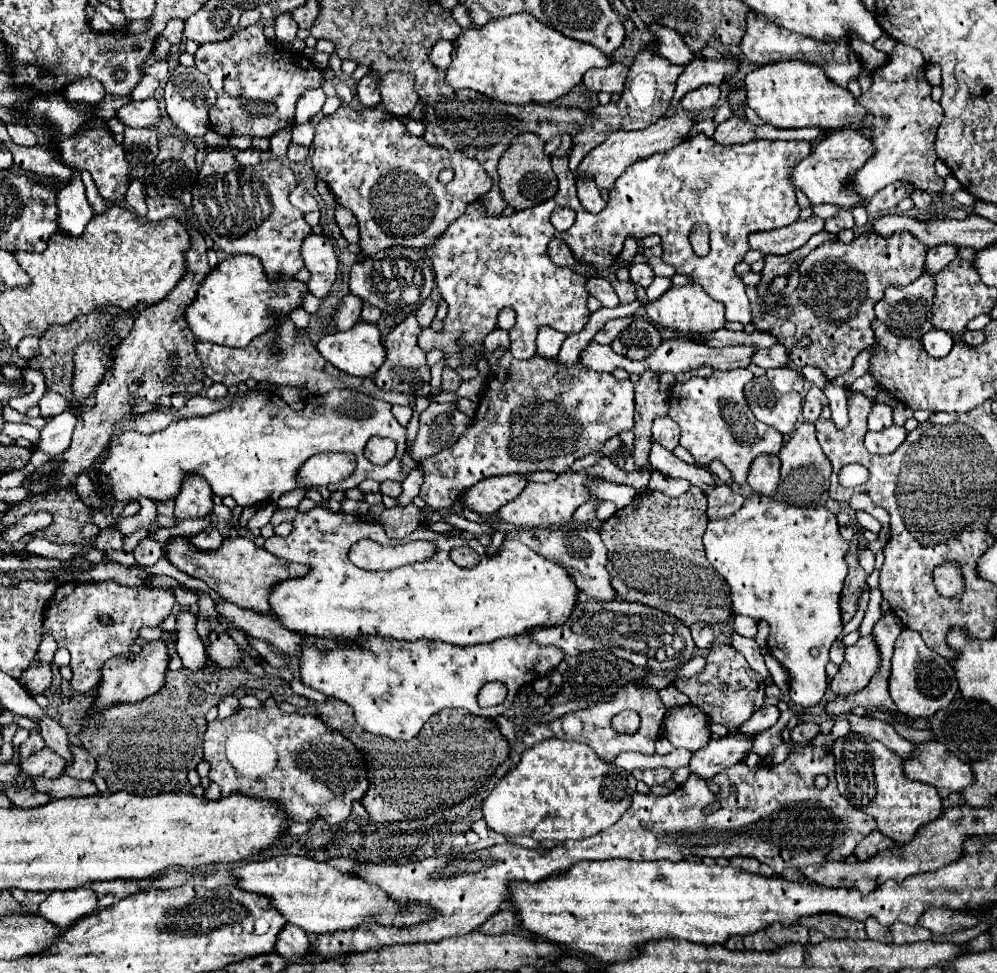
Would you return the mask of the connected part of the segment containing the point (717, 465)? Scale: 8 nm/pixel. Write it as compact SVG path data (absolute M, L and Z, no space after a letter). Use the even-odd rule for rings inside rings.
M720 460L710 462L710 464L708 464L708 470L710 470L720 482L724 482L724 484L730 484L730 482L732 482L732 474L728 472L728 468L726 468Z

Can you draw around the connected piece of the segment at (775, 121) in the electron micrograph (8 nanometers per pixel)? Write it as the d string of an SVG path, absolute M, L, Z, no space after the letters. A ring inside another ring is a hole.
M786 60L766 64L746 76L744 88L748 106L766 124L776 128L816 126L824 130L836 130L858 124L866 116L866 108L862 108L846 88L838 88L838 84L834 84L816 64L810 62Z

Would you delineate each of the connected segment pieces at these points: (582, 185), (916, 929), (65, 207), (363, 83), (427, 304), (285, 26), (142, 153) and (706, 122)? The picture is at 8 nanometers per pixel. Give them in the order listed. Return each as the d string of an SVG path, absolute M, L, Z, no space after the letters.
M582 180L582 182L576 182L576 184L578 184L578 198L580 198L582 206L588 212L598 214L598 212L602 212L606 208L606 202L602 200L602 196L600 196L600 192L598 192L598 188L596 188L594 182Z
M896 922L894 926L890 926L890 934L892 934L892 938L894 938L896 944L930 940L930 938L932 938L932 934L930 934L926 928L922 928L922 926L918 926L918 924L906 926L906 924L902 924L902 922Z
M72 178L68 186L60 188L56 204L58 204L58 230L72 236L80 236L94 216L82 180Z
M364 76L364 78L358 82L356 94L358 94L360 104L366 106L366 108L374 108L374 106L380 104L380 92L378 92L376 82L374 82L372 76Z
M426 298L424 304L416 310L418 324L420 324L422 328L426 328L426 326L430 326L430 322L434 320L434 316L436 316L436 304L434 304L430 298Z
M282 14L276 18L274 22L274 30L276 30L276 38L280 42L292 42L296 40L296 32L298 32L298 24L292 20L290 14Z
M126 128L122 148L132 166L146 166L158 154L158 134L150 128Z
M704 118L704 120L700 120L698 124L694 124L692 126L692 130L690 130L690 136L696 136L696 134L706 134L708 138L714 134L714 130L716 130L716 126L714 126L714 122L710 120L710 118Z

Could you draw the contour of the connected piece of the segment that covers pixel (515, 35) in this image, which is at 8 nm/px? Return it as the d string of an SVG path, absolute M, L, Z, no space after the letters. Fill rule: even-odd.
M530 12L494 18L488 24L466 28L454 40L452 64L446 70L446 80L454 88L472 88L506 104L554 102L568 94L588 68L606 66L612 60L598 48L562 36L554 28L544 26Z

